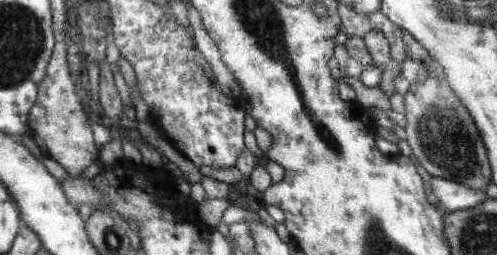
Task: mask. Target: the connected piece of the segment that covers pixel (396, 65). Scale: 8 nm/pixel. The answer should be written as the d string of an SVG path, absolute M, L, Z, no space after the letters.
M369 31L361 37L371 59L384 70L378 86L390 97L394 92L397 92L393 80L396 76L402 75L399 73L401 62L392 60L392 44L388 42L387 36L382 31Z

